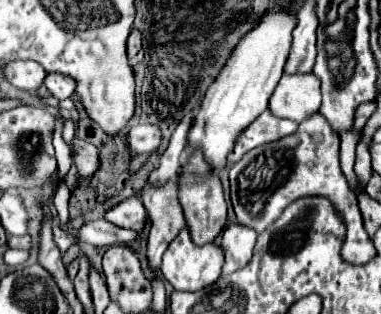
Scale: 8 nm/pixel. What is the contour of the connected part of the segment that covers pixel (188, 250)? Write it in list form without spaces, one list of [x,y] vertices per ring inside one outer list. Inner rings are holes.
[[[183,228],[177,238],[169,244],[167,252],[163,254],[163,264],[161,264],[161,274],[163,278],[181,292],[197,292],[203,290],[211,284],[217,282],[221,276],[221,266],[223,266],[223,252],[221,246],[217,244],[207,244],[207,246],[195,246],[187,234],[187,228]]]

